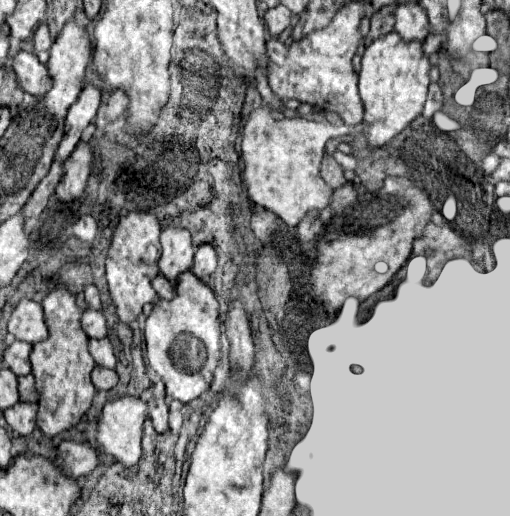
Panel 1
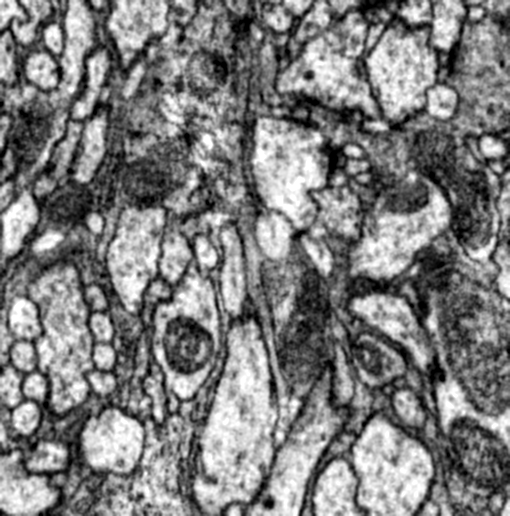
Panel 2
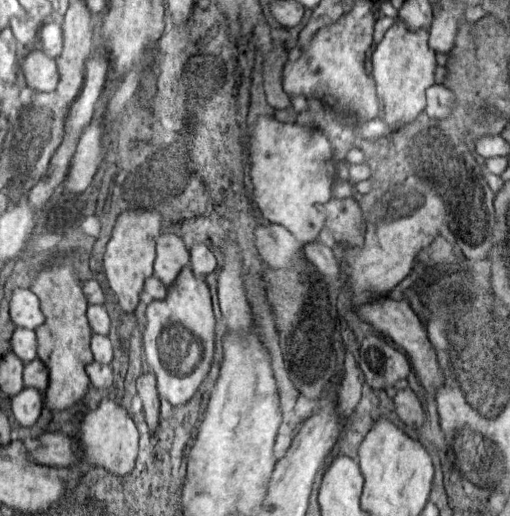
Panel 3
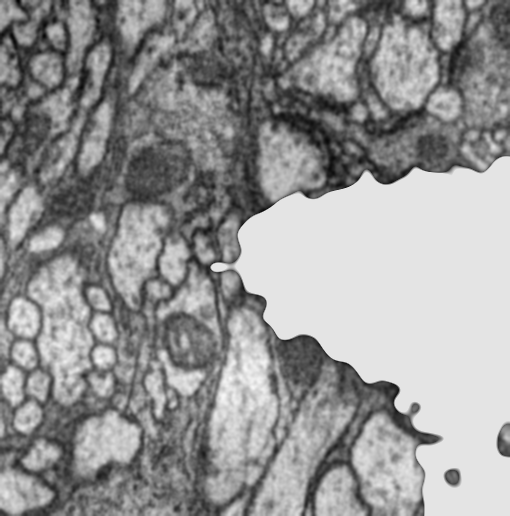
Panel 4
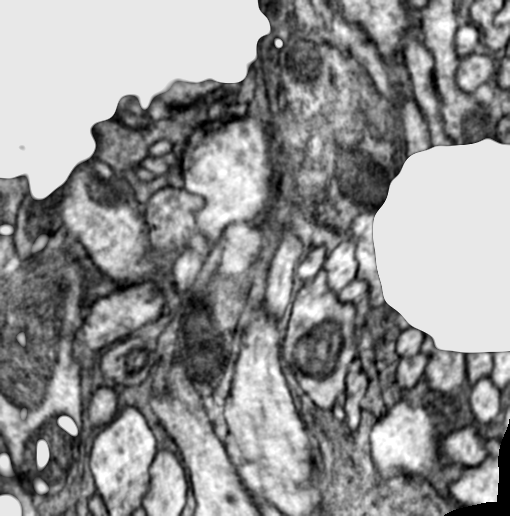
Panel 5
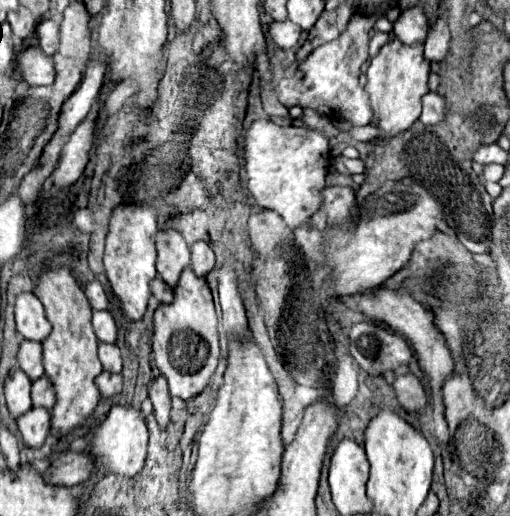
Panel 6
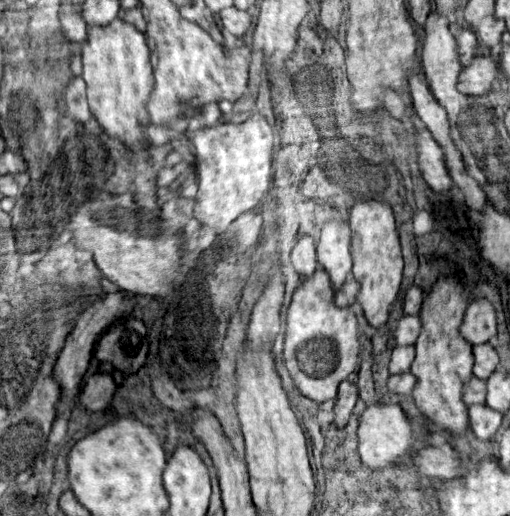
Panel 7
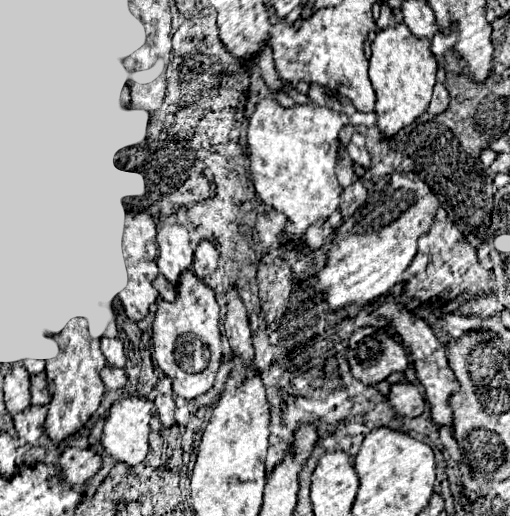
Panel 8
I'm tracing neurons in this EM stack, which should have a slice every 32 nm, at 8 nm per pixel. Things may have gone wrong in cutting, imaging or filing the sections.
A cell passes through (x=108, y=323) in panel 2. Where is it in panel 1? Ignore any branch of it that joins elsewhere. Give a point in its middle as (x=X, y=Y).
(x=92, y=322)

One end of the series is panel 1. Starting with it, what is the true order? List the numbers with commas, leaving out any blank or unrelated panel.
1, 8, 7, 6, 3, 2, 5, 4

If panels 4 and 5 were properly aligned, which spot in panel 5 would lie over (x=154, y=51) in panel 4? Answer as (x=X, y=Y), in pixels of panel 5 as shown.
(x=356, y=43)

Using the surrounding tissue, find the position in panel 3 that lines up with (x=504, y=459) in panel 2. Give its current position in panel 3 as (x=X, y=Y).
(x=503, y=462)

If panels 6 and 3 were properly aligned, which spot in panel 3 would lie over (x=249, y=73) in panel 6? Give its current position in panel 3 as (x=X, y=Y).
(x=251, y=58)

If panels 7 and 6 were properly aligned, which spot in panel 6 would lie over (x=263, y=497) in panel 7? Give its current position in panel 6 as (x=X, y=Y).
(x=260, y=489)

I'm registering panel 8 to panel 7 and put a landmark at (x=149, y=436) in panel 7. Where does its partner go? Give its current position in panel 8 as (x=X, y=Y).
(x=365, y=442)

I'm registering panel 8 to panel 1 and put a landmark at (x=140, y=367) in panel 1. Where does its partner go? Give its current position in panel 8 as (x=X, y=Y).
(x=148, y=366)

